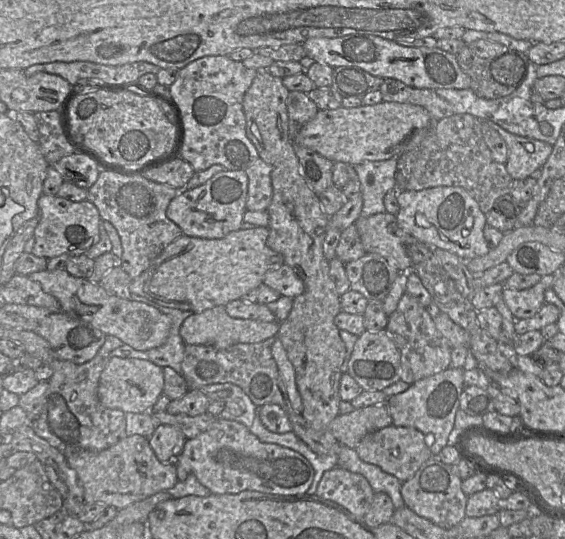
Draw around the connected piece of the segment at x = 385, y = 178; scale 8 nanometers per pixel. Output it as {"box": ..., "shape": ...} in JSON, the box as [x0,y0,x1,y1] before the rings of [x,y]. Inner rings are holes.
{"box":[354,156,399,217],"shape":[[[399,156],[383,161],[364,161],[354,166],[360,182],[363,204],[361,217],[386,212],[384,196],[396,188],[396,166]]]}

